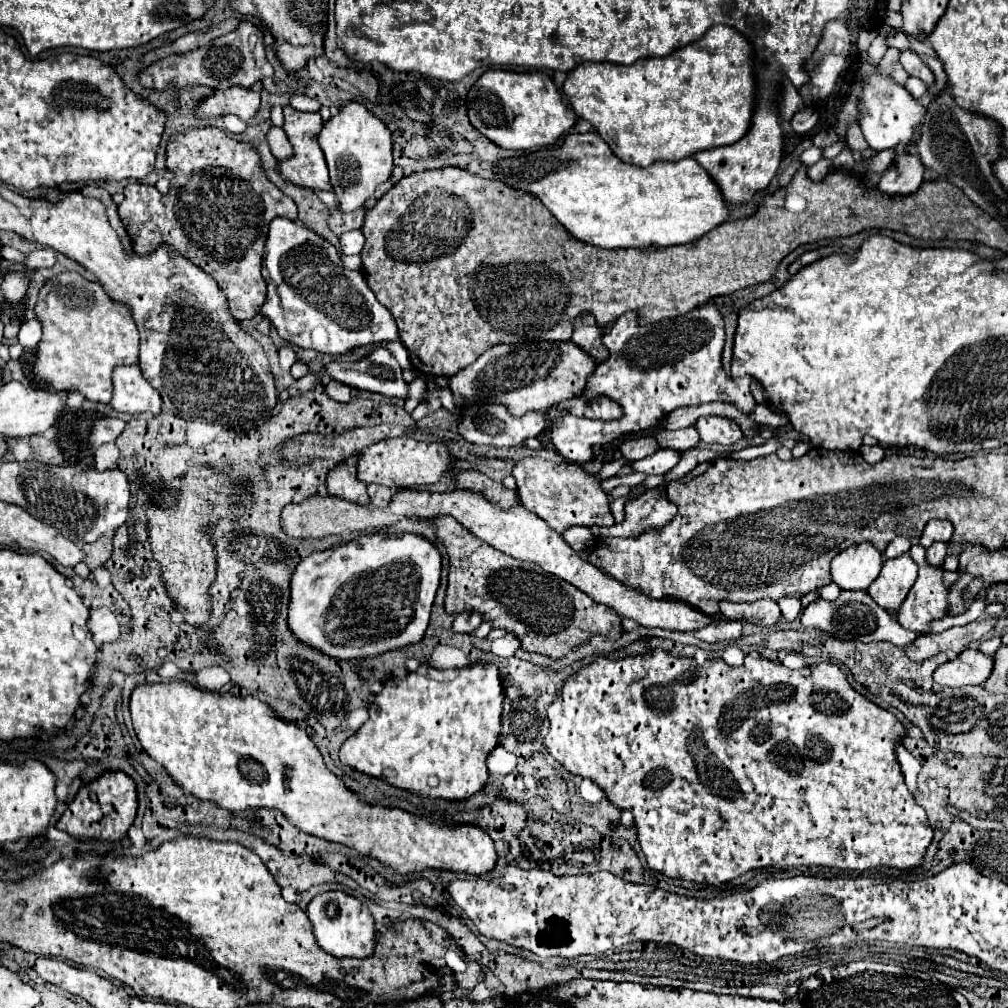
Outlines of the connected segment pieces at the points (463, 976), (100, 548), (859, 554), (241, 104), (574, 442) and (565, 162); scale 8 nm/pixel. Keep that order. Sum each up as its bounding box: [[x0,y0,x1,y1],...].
[[449,961,485,991],[83,537,113,571],[831,543,883,591],[197,87,261,121],[551,303,757,463],[495,131,729,249]]

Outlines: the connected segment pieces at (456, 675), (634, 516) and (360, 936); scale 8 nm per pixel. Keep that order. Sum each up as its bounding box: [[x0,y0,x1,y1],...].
[[339,663,505,801],[591,487,677,537],[305,891,377,959]]

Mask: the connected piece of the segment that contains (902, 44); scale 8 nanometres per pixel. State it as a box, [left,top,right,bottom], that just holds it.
[887,31,909,49]

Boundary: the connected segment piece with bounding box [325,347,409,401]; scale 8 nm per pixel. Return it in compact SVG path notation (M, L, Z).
M383 347L355 363L325 363L325 371L329 377L349 385L351 389L379 393L383 397L395 397L403 401L409 397L397 359Z

